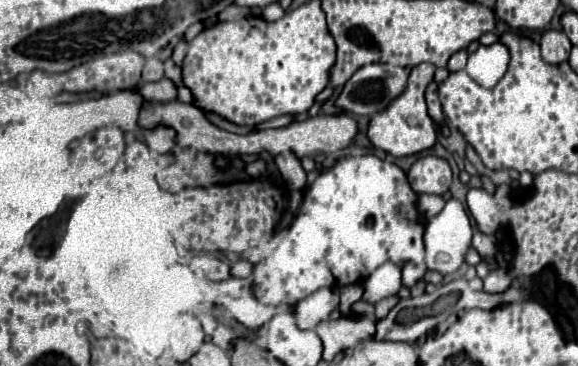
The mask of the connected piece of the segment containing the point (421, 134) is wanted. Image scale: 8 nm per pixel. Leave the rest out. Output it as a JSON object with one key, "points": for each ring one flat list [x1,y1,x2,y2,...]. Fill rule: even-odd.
{"points":[[405,89,397,99,393,99,393,103,389,103,385,111,371,117,367,125,367,137,375,147,391,153,393,157,405,157,433,147,437,139,437,131,435,131,435,123,427,115,423,93]]}

